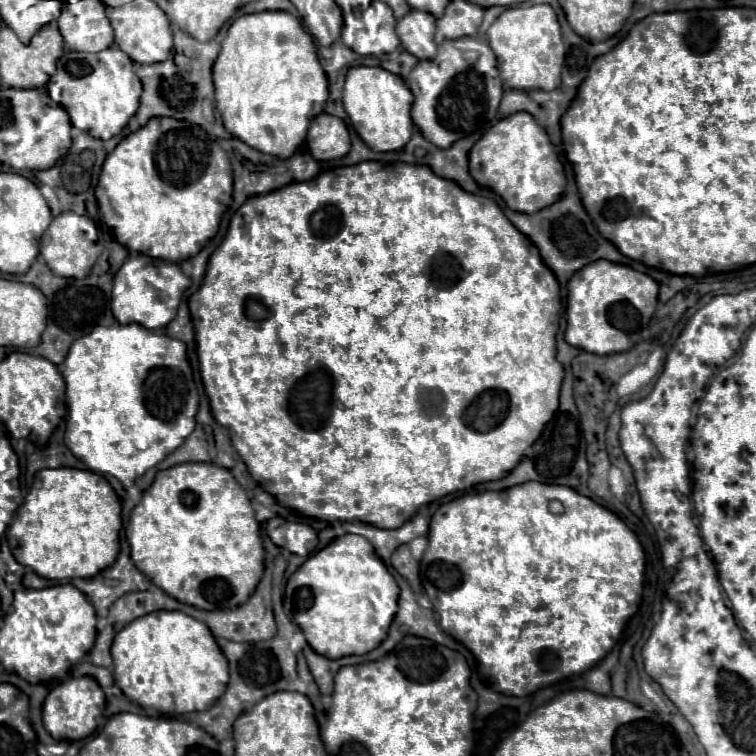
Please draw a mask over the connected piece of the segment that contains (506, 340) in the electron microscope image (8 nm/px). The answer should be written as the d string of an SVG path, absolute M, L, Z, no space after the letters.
M365 161L355 164L355 166L341 166L328 170L328 172L321 172L317 178L313 178L309 182L293 182L293 184L273 190L269 194L251 196L233 214L221 246L209 258L203 286L189 298L189 310L191 310L191 320L195 326L195 338L197 338L197 356L199 356L199 366L201 366L201 378L205 384L205 392L211 400L211 410L215 410L213 416L221 426L229 428L229 432L233 436L231 442L233 442L237 454L241 456L241 460L247 464L251 478L255 482L259 482L271 496L275 496L279 500L287 496L287 502L279 502L279 504L307 518L323 520L323 522L359 520L359 522L373 524L377 528L403 526L407 522L407 518L411 518L419 506L429 504L441 496L453 494L457 490L471 488L481 482L505 478L505 474L509 474L519 464L519 460L523 458L523 452L541 436L545 424L553 418L553 414L559 406L559 388L561 388L561 380L563 380L563 366L557 362L556 358L556 334L557 322L559 322L557 312L560 309L562 309L560 287L553 270L549 270L545 266L545 262L537 254L537 248L533 246L533 242L529 242L529 238L525 234L521 234L507 220L503 210L497 210L497 206L493 206L491 198L465 192L455 182L433 174L433 170L429 166L403 162L385 164L385 162L379 161Z

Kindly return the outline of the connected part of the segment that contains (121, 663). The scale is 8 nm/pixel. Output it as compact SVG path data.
M151 612L125 626L111 646L115 684L123 694L145 706L171 714L209 710L225 692L229 666L207 624L183 612Z

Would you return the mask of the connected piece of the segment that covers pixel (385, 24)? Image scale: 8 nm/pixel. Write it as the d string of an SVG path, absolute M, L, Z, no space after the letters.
M371 2L363 12L344 14L343 22L341 40L361 56L387 54L399 46L395 16L385 2Z

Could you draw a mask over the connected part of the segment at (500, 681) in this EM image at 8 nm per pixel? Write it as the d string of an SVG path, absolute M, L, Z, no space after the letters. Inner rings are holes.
M525 482L501 492L468 492L453 502L441 504L431 518L429 548L425 550L421 560L421 580L429 590L429 600L433 602L435 612L439 614L441 628L475 654L481 679L489 682L495 692L507 696L529 696L539 688L555 684L571 674L581 674L591 666L595 666L599 660L603 660L619 640L627 618L631 618L639 608L643 594L643 572L645 572L643 548L635 532L629 530L623 520L619 520L613 512L599 506L591 498L581 496L573 488L541 482ZM551 500L559 500L563 504L565 508L563 514L549 512Z

